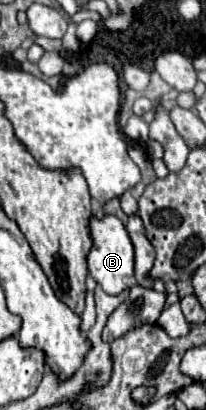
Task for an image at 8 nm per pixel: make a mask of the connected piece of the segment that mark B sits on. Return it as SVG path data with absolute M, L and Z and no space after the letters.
M104 215L102 219L90 217L90 237L92 237L92 247L86 257L88 271L106 293L118 295L126 287L126 279L134 275L134 249L128 231L116 215Z

